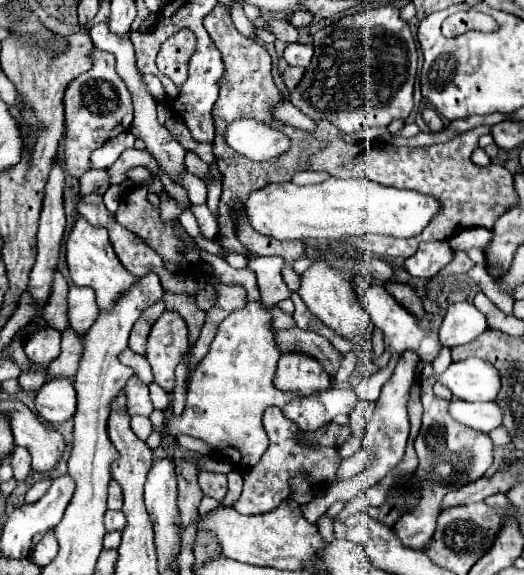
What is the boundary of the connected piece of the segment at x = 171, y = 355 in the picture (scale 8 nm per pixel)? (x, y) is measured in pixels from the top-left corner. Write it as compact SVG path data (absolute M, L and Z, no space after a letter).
M165 311L149 333L147 361L153 367L155 383L167 393L173 393L175 389L175 367L189 351L187 347L189 341L185 321L179 315Z

